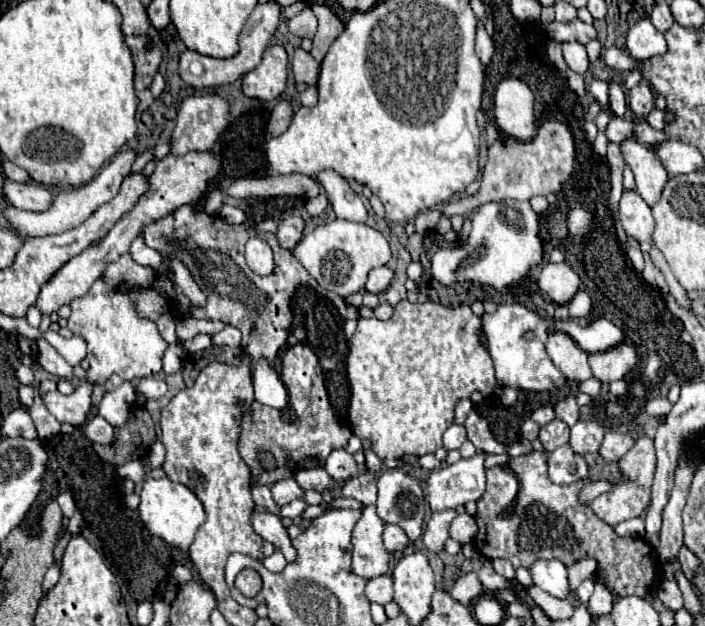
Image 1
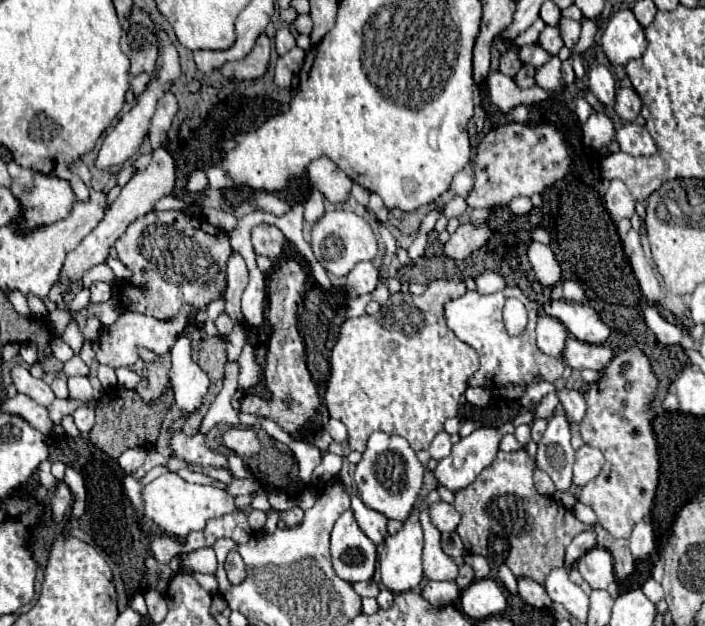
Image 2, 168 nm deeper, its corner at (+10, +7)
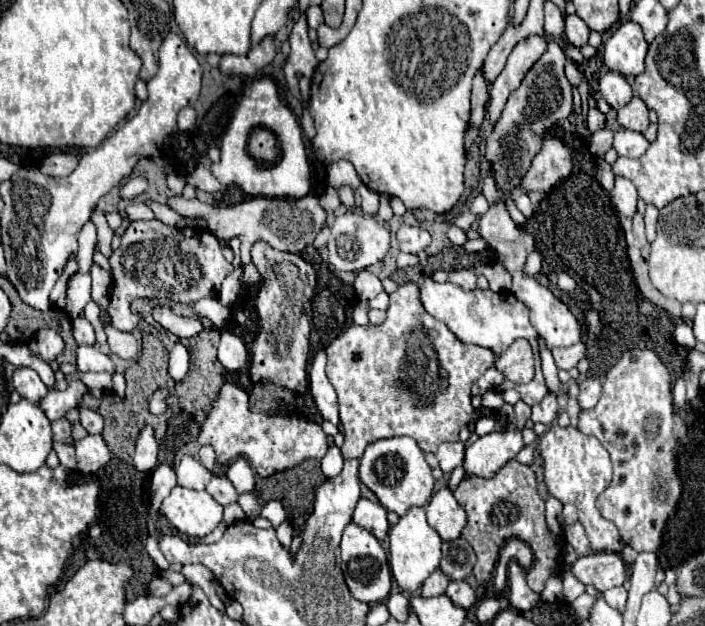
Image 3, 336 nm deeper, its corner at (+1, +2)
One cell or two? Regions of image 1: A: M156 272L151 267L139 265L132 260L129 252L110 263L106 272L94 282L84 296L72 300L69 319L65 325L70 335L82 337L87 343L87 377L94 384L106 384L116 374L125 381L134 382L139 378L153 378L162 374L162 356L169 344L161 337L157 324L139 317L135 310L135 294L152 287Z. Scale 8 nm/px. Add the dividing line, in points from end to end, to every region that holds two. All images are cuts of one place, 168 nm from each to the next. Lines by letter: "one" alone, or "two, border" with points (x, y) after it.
A: one

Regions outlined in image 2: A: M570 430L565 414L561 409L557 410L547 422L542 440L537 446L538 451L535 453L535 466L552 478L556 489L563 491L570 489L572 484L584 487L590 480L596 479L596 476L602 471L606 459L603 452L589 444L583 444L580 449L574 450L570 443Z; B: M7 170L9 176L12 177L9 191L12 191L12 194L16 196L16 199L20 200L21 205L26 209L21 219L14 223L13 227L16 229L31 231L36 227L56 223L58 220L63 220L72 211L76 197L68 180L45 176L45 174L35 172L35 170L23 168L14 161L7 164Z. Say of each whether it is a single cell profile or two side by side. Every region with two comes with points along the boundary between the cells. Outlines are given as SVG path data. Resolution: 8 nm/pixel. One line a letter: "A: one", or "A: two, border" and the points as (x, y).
A: two, border (575, 450), (571, 478), (573, 483)
B: one

